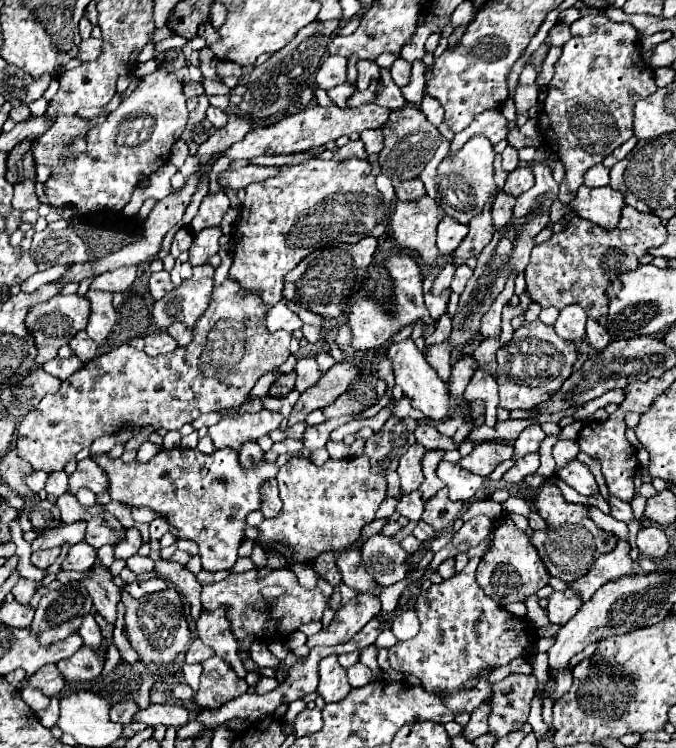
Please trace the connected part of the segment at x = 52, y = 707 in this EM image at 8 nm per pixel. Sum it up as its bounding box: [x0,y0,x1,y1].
[38,696,58,728]

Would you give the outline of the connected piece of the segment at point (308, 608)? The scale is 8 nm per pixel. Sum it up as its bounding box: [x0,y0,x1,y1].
[202,568,328,642]

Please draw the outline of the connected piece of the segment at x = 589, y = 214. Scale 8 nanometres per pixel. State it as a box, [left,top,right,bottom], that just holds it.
[568,186,624,228]

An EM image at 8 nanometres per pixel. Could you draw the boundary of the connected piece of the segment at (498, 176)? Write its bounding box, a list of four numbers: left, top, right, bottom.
[493,154,508,190]

